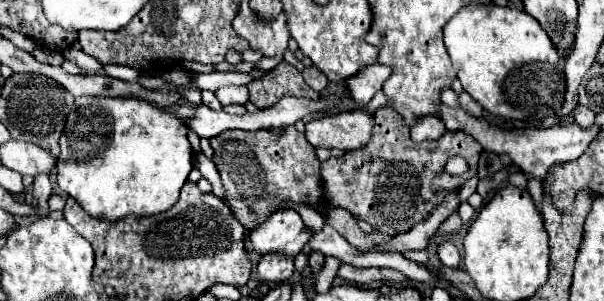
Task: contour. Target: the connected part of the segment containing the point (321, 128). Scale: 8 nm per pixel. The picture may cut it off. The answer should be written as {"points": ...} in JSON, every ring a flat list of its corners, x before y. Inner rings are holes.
{"points":[[364,109,342,111,312,119,306,123,306,139,316,149,342,149,352,151,368,143,372,133,372,115]]}

